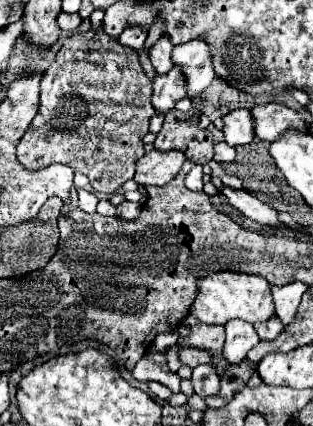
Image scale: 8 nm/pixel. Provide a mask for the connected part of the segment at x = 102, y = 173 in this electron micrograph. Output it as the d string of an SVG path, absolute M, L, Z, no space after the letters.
M100 25L98 29L88 29L88 31L82 31L82 33L74 33L72 37L68 37L60 51L56 53L56 59L50 63L48 71L44 73L42 77L42 83L40 83L40 109L38 109L38 115L34 117L32 125L28 127L26 135L20 139L18 143L18 149L16 149L16 155L18 155L18 161L26 167L26 169L44 169L44 167L50 167L54 163L62 163L62 165L68 165L72 167L72 171L78 171L78 173L84 173L88 179L90 179L90 185L94 187L94 191L100 191L100 193L118 193L122 189L122 185L134 177L134 163L138 161L138 157L144 155L144 143L142 143L142 137L148 133L148 121L150 117L154 115L154 107L150 103L150 95L152 95L152 79L142 71L142 65L138 61L138 53L126 45L122 45L118 39L112 39L106 31L104 31L104 25Z

